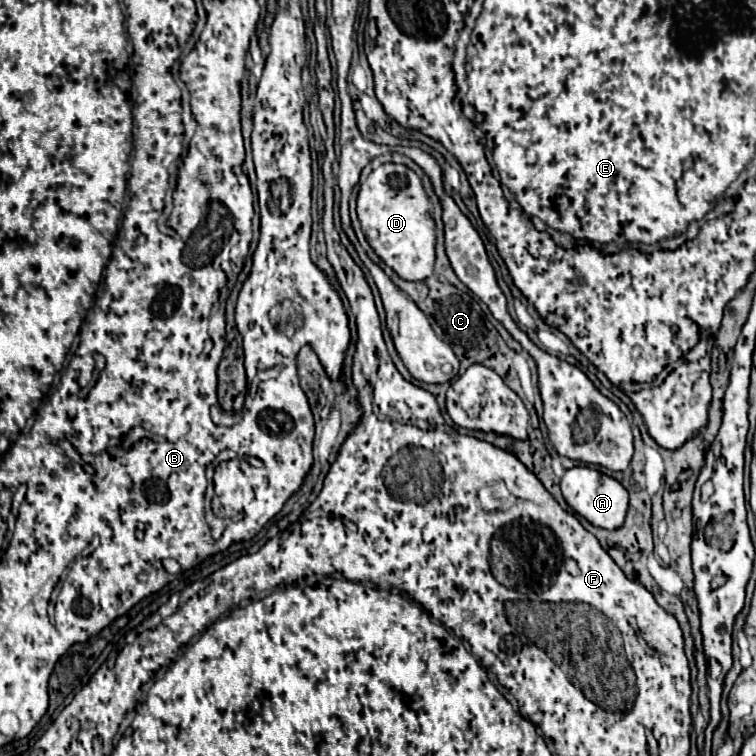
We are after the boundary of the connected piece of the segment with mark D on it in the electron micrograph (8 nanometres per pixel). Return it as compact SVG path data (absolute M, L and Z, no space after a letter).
M384 163L378 169L374 169L358 191L358 219L362 223L362 231L370 247L390 269L398 273L400 279L424 281L434 273L434 219L428 213L428 197L424 193L424 187L412 169L394 163Z

